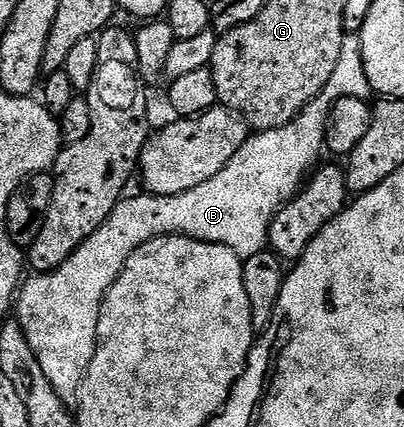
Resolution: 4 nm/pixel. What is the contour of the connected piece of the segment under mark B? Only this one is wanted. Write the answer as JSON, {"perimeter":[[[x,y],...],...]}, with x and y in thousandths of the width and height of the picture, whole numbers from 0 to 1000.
{"perimeter":[[[859,77],[847,84],[842,133],[832,141],[832,162],[822,162],[822,180],[812,180],[812,199],[792,208],[785,227],[728,281],[688,302],[621,314],[604,330],[604,340],[584,349],[584,368],[574,368],[574,377],[564,377],[564,386],[554,386],[554,396],[545,396],[535,415],[485,433],[485,443],[465,443],[465,452],[349,452],[351,457],[332,457],[324,466],[322,459],[302,464],[287,489],[277,489],[267,518],[257,518],[257,527],[248,527],[248,536],[238,536],[238,546],[228,546],[228,555],[218,555],[218,564],[208,564],[208,574],[198,574],[198,583],[188,583],[188,593],[178,593],[178,602],[158,611],[158,621],[134,635],[77,642],[52,665],[40,693],[40,752],[59,770],[69,808],[79,808],[79,827],[89,827],[89,845],[99,845],[99,857],[109,864],[109,883],[129,892],[129,911],[139,911],[144,927],[166,948],[191,937],[193,920],[203,913],[203,888],[213,881],[243,806],[243,754],[257,696],[267,677],[277,677],[287,649],[297,649],[309,630],[317,602],[327,602],[327,593],[337,593],[347,574],[408,550],[453,550],[525,574],[554,574],[601,611],[661,585],[678,504],[748,440],[770,403],[790,389],[787,370],[802,363],[807,295],[822,246],[832,246],[832,237],[851,227],[913,234],[918,222],[911,171],[901,171],[894,80]]]}

